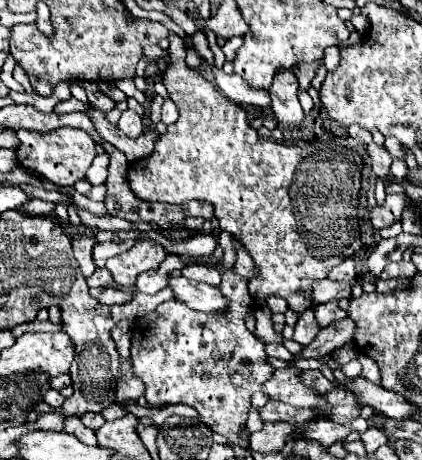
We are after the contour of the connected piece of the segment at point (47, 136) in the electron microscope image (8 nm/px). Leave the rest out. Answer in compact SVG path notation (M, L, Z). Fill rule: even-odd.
M62 127L62 129L50 131L50 133L20 129L20 131L16 131L16 135L20 139L20 147L16 149L16 157L18 157L20 165L28 171L40 173L42 177L46 177L48 181L58 183L58 185L74 185L76 181L84 179L92 159L96 157L96 151L94 151L96 143L82 129Z

